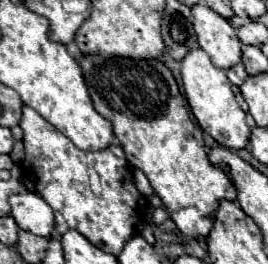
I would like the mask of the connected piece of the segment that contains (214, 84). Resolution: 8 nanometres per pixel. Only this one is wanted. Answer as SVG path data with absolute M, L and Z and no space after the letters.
M193 48L181 60L181 78L183 78L183 90L191 106L191 112L197 118L203 132L207 132L221 146L227 146L231 150L245 148L249 142L249 126L245 124L245 112L239 108L235 100L235 94L231 90L231 82L225 76L225 70L213 66L209 56L201 48Z

